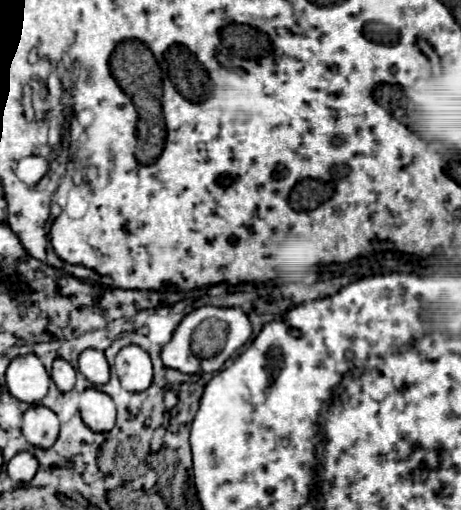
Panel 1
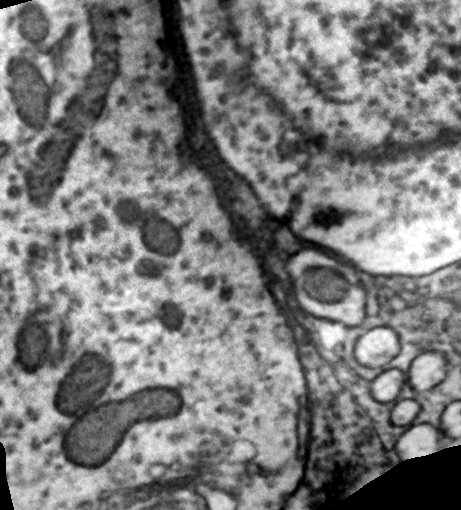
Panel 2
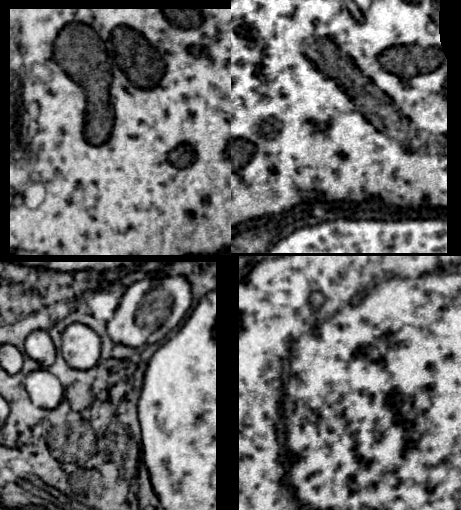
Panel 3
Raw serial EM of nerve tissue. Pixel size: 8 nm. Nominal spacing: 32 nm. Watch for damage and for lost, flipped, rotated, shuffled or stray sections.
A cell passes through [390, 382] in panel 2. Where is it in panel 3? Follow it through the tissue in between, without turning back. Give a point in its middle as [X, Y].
[39, 346]

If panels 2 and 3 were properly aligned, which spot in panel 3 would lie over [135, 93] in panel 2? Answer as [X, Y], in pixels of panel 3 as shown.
[382, 163]

